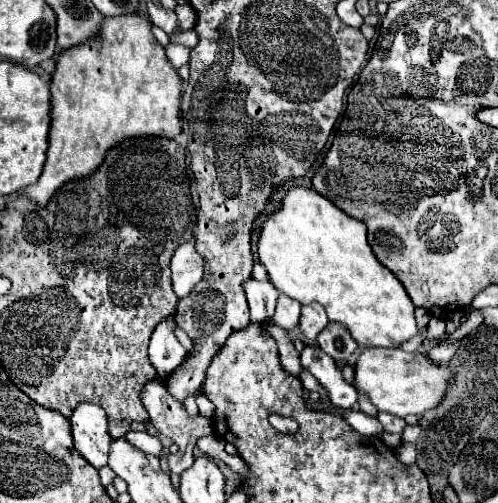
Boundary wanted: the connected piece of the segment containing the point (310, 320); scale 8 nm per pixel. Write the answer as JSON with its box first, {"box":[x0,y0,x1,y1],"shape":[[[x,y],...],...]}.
{"box":[299,304,329,340],"shape":[[[307,304],[301,308],[301,320],[299,320],[299,328],[305,334],[305,338],[315,340],[317,334],[329,324],[327,314],[323,310],[321,304]]]}

